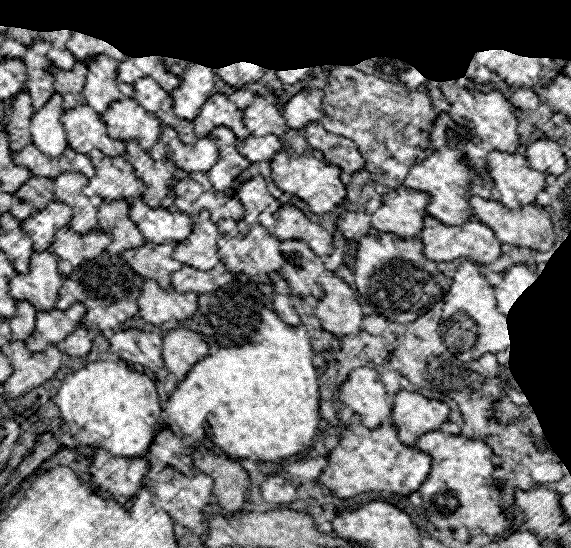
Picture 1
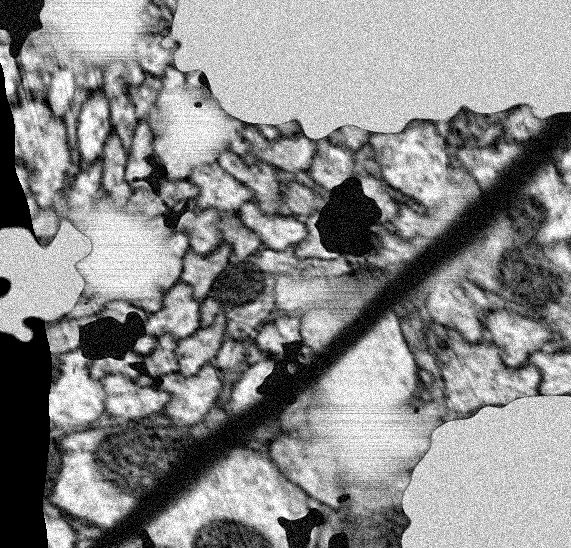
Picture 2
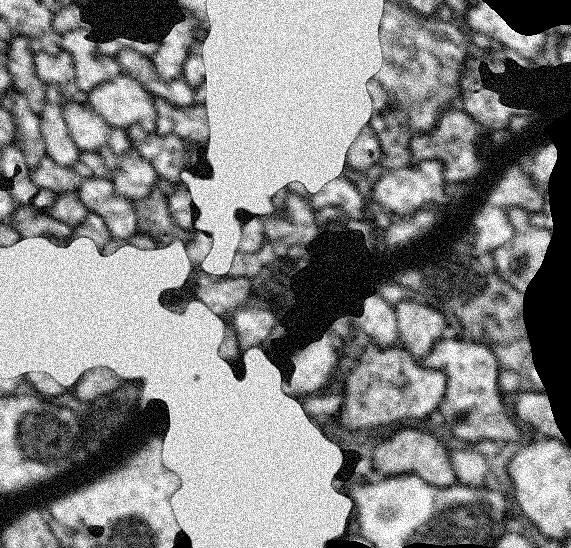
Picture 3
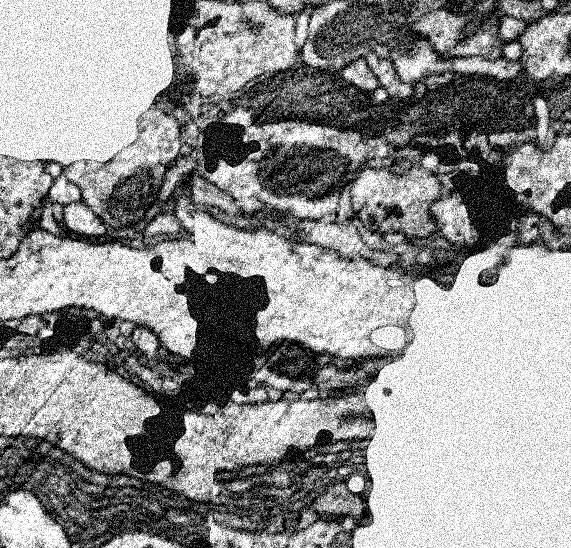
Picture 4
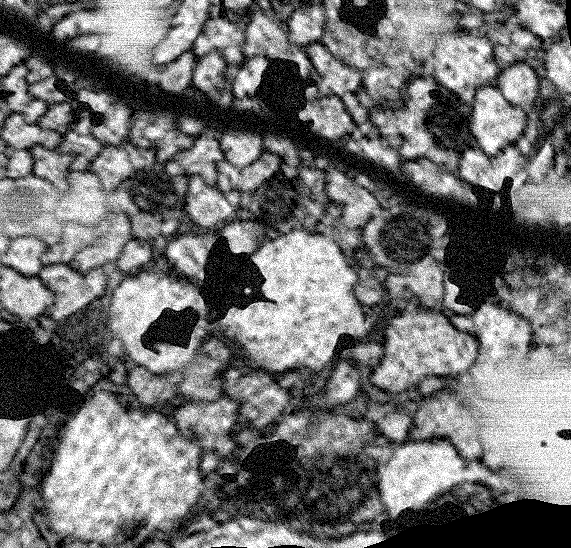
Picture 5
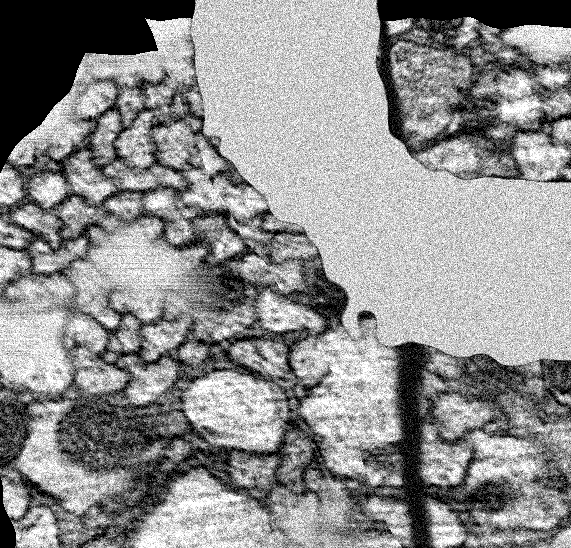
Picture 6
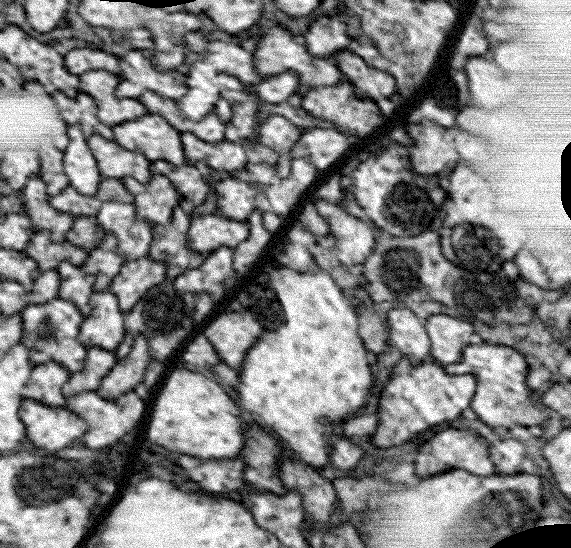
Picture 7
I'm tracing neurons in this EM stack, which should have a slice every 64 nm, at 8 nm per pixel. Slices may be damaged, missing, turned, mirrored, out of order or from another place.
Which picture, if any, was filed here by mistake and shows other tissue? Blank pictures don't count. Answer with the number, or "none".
4

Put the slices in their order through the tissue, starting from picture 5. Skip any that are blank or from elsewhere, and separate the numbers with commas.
5, 7, 3, 1, 6, 2

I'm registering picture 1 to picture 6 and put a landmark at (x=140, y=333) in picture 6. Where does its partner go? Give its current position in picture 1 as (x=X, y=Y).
(x=33, y=319)

